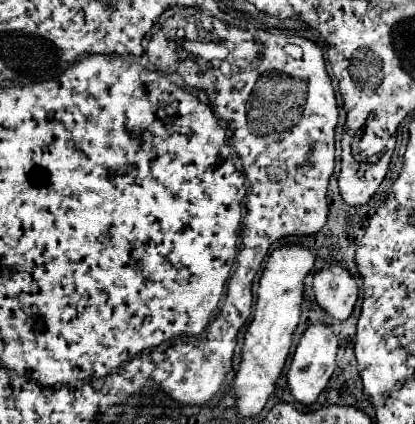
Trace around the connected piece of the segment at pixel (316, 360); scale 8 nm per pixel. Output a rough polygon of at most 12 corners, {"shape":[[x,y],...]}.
{"shape":[[325,323],[301,337],[287,387],[301,405],[325,391],[339,341]]}

